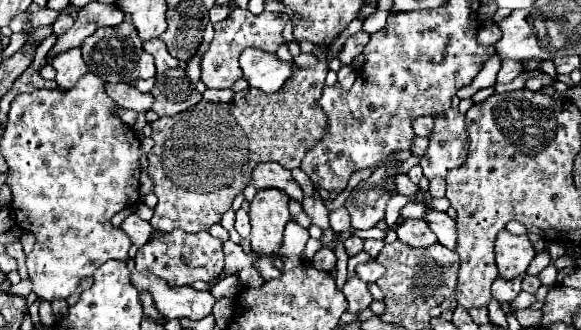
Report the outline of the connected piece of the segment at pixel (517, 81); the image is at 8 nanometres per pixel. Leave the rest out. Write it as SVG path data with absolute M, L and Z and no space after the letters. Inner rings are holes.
M538 70L533 71L523 71L518 77L516 77L512 82L508 84L496 84L497 93L504 93L508 91L514 91L521 88L524 88L526 81L531 77L537 77L543 74Z

